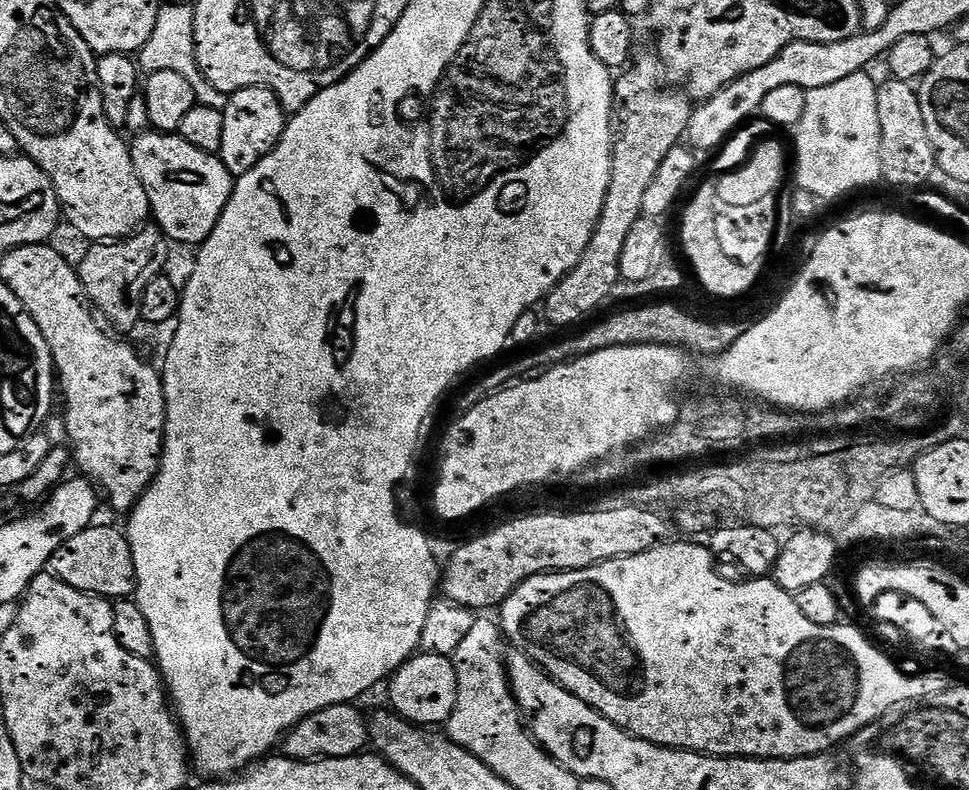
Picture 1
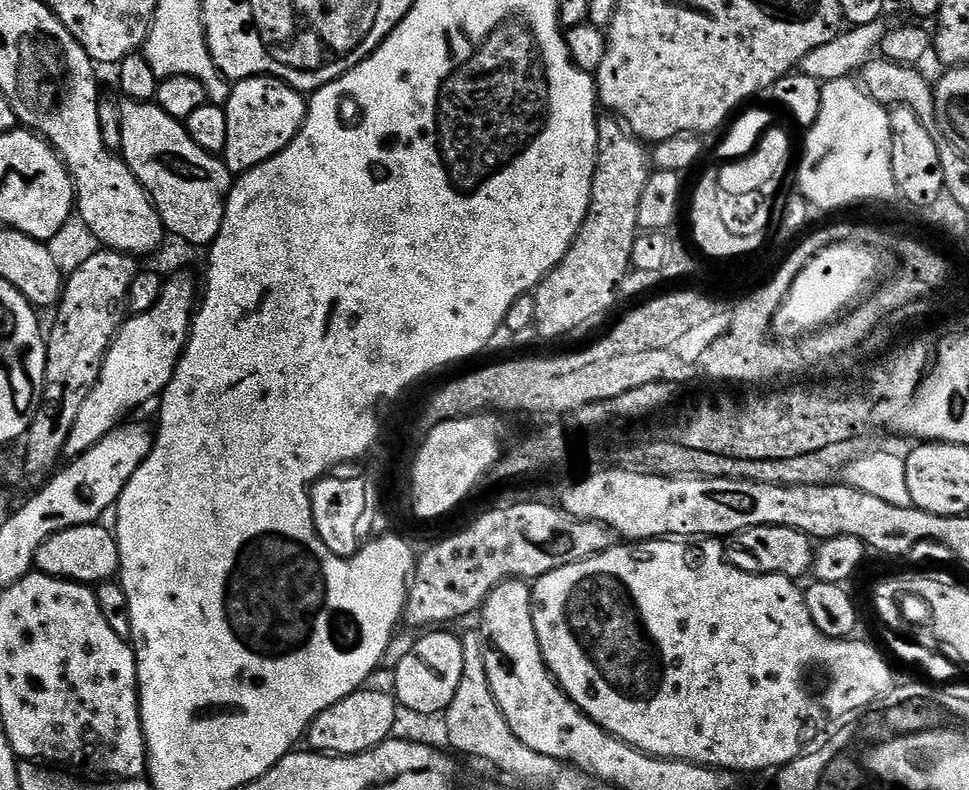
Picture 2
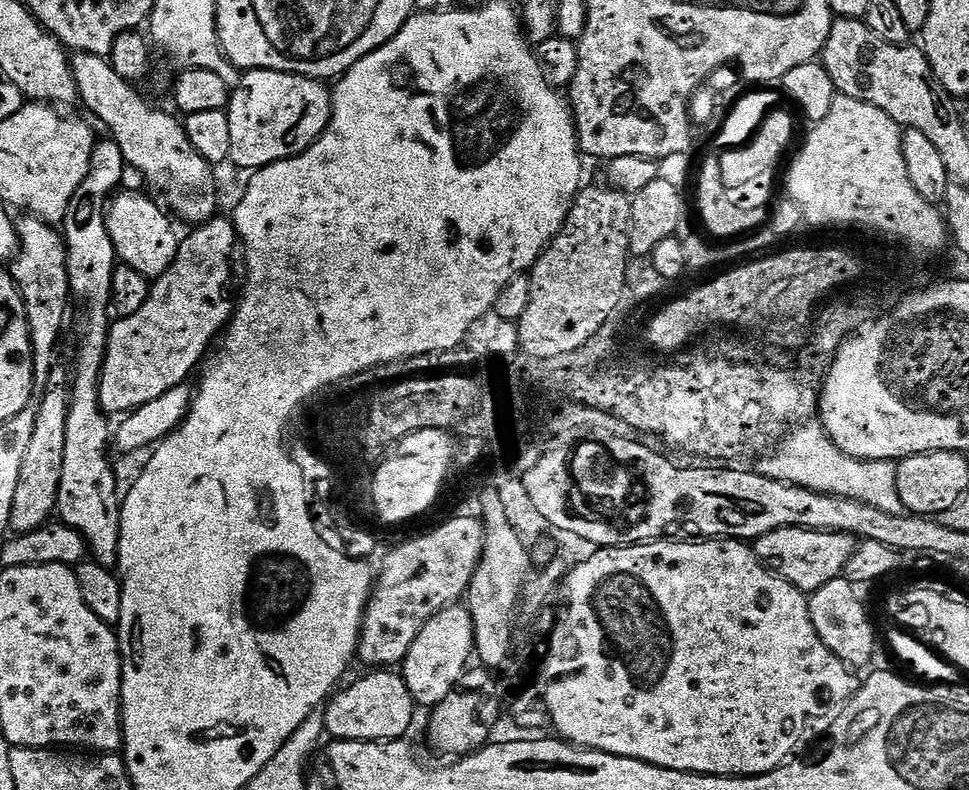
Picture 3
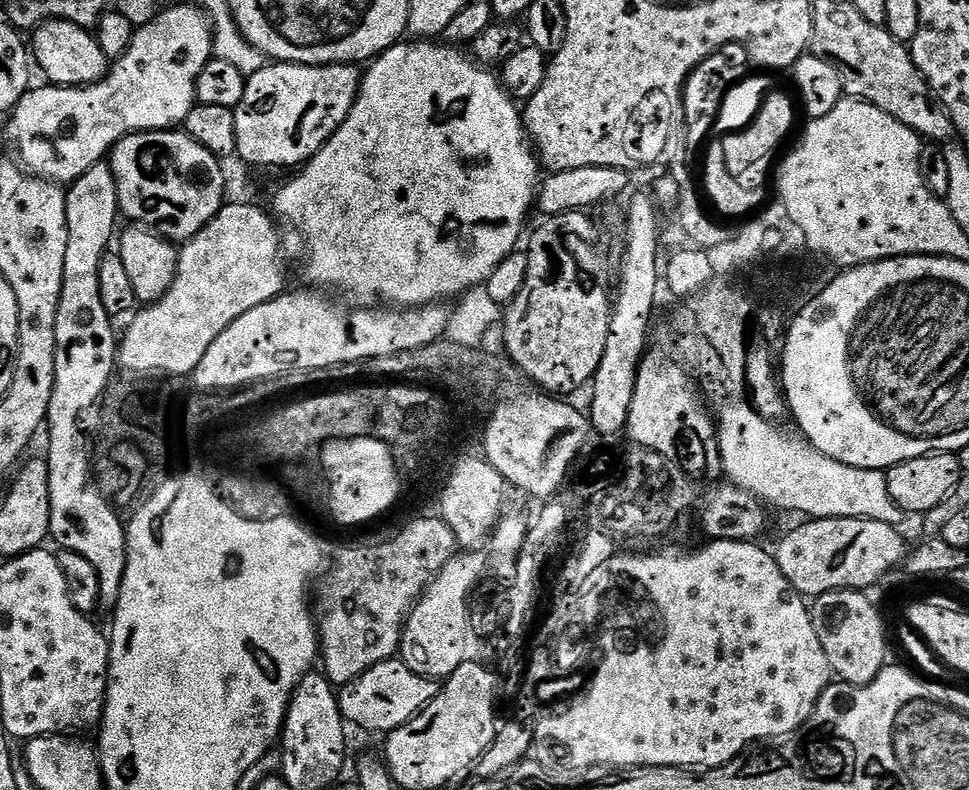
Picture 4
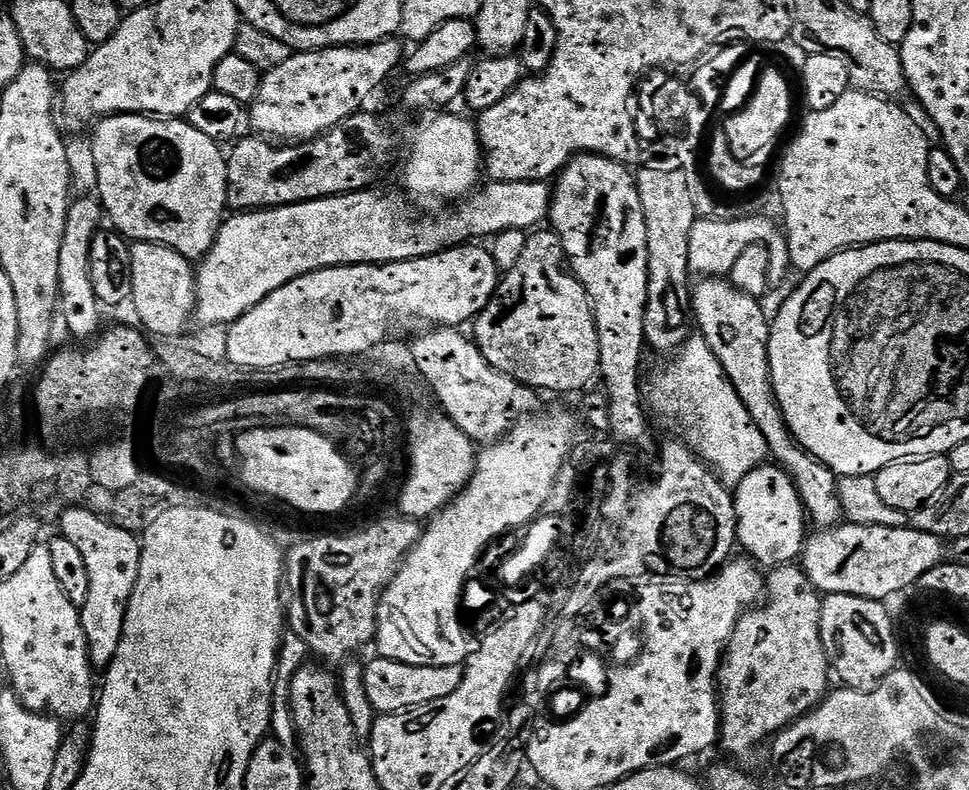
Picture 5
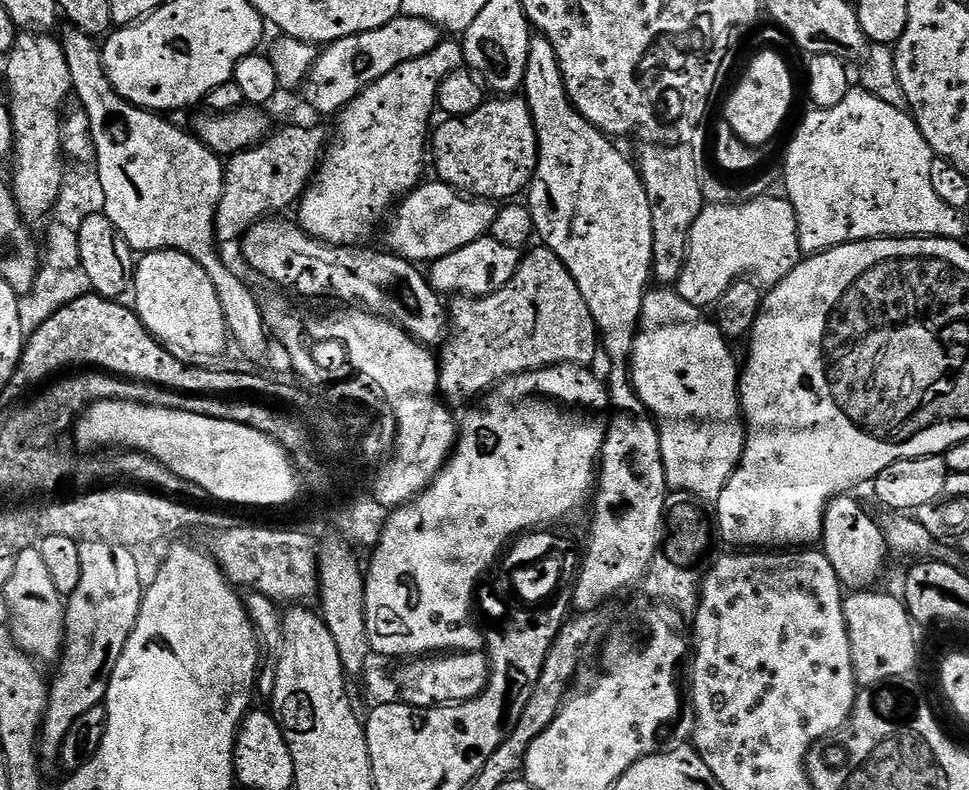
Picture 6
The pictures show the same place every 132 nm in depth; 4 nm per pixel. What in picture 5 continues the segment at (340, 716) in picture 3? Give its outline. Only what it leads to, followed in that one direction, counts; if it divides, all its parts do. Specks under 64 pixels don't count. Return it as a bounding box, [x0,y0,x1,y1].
[364,658,463,716]

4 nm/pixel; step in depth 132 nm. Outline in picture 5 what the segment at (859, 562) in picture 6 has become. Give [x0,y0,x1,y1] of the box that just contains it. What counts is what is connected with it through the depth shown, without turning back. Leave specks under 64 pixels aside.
[690,278,844,530]

